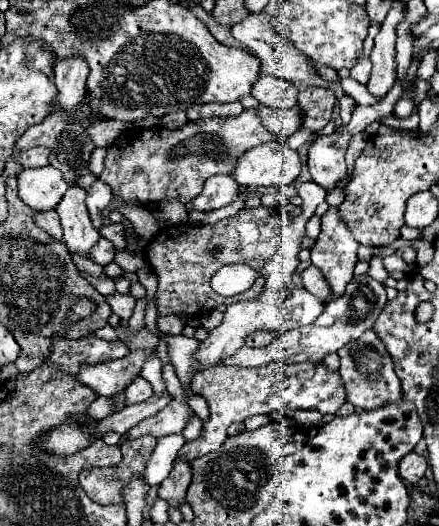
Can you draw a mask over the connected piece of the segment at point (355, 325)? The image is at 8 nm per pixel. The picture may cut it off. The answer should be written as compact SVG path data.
M361 274L355 276L345 294L341 298L331 300L321 316L317 318L317 322L303 326L303 328L295 328L295 330L287 330L279 340L271 342L265 348L251 348L251 346L243 346L233 358L226 358L223 363L229 366L265 366L273 360L287 360L287 362L321 362L325 358L325 354L329 352L337 352L341 346L345 346L345 342L351 342L353 338L359 338L365 330L369 330L377 316L381 314L383 306L387 304L387 294L385 294L385 286L377 280L373 280L369 274Z

